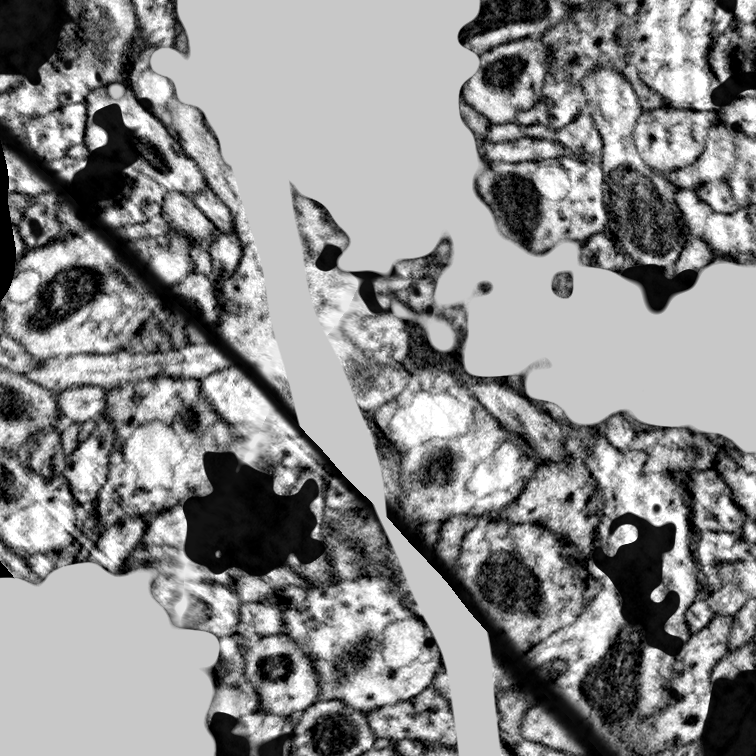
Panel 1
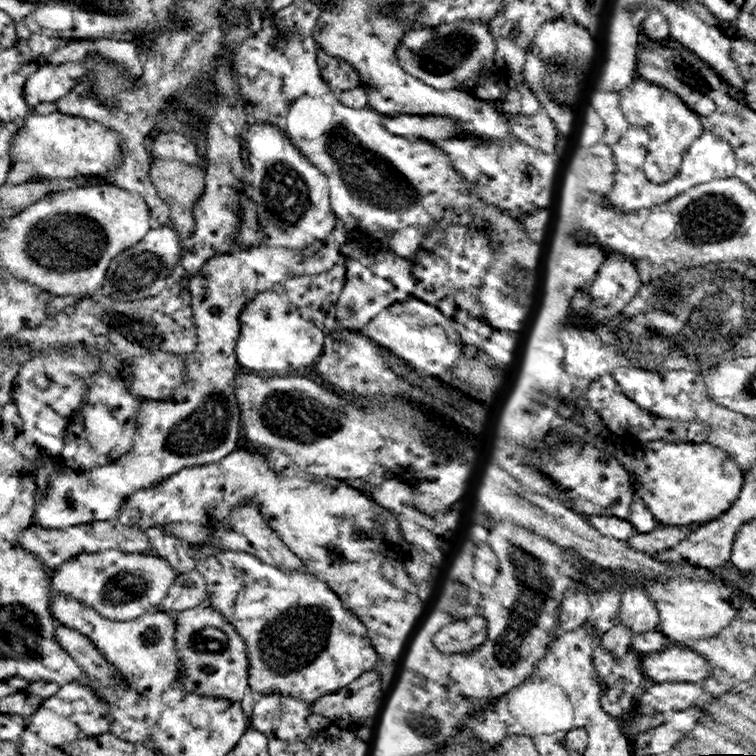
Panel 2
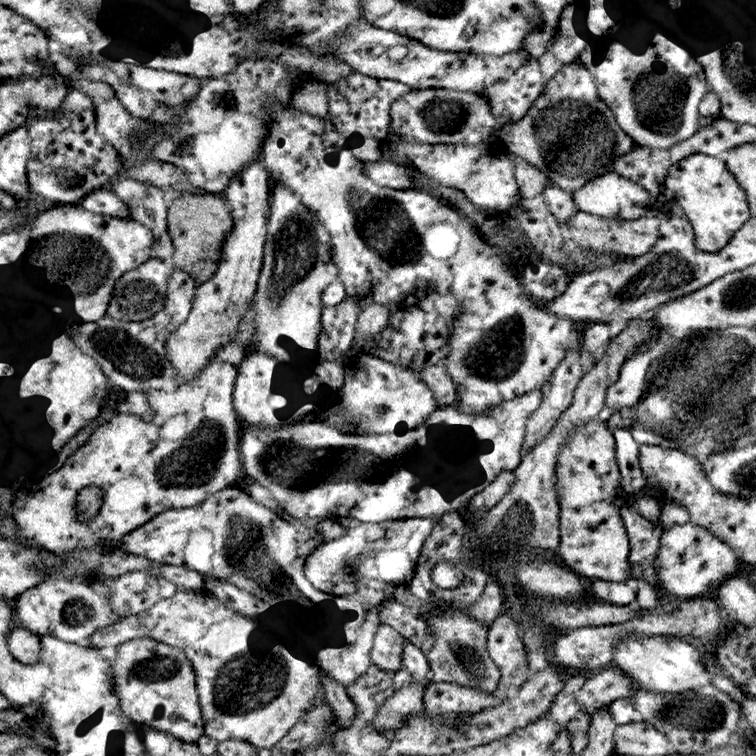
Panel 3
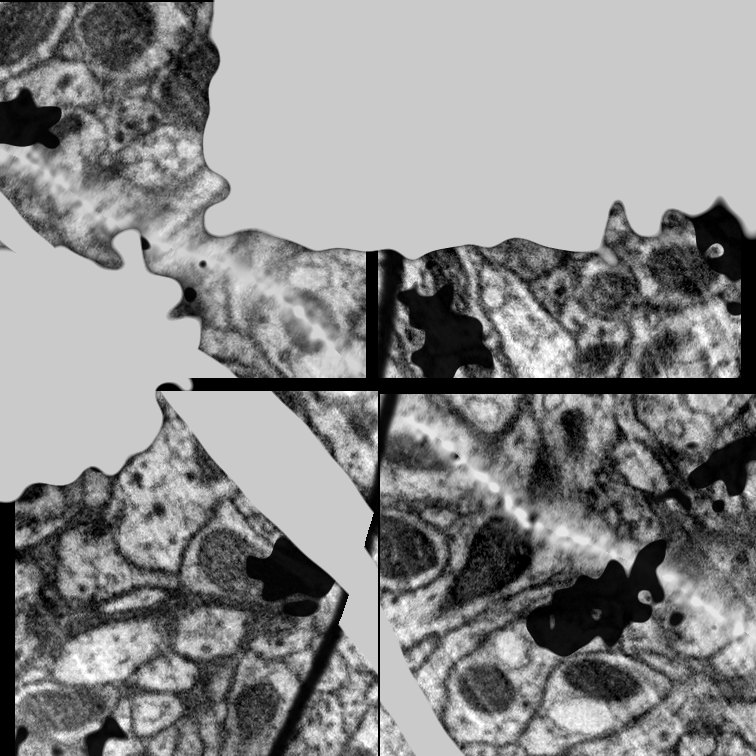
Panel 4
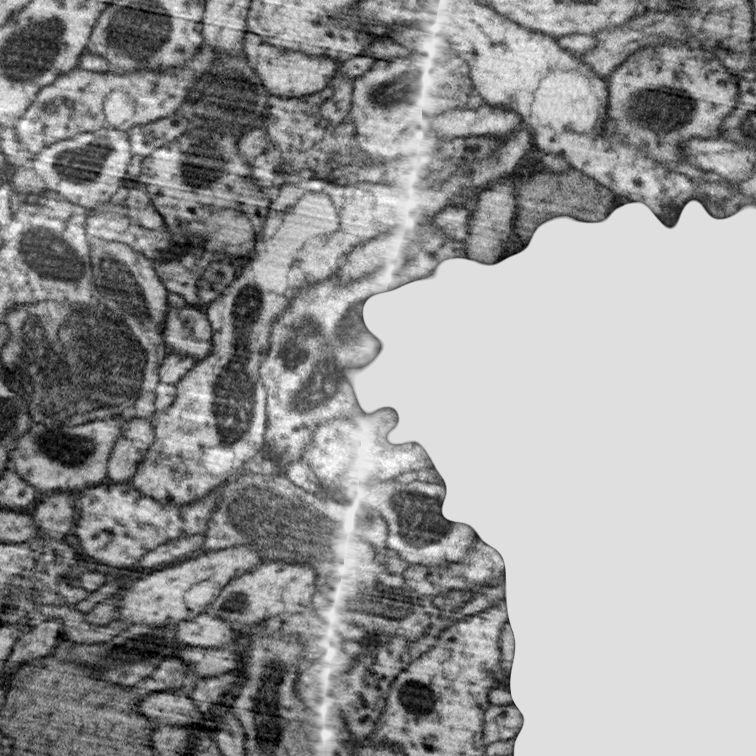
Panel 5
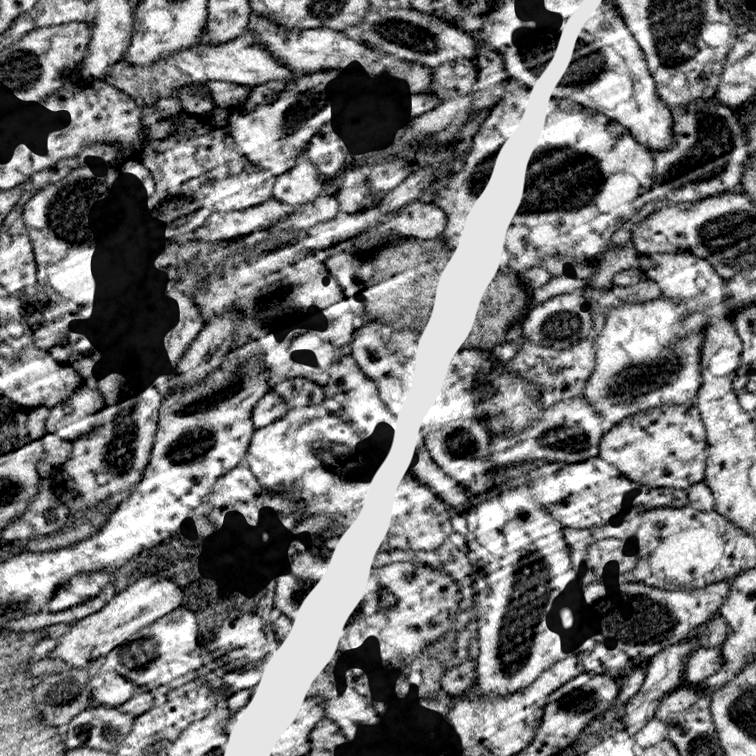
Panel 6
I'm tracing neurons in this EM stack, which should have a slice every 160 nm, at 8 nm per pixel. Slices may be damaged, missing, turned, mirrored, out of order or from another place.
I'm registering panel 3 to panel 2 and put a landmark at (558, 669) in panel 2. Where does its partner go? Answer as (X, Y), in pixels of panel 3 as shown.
(539, 727)

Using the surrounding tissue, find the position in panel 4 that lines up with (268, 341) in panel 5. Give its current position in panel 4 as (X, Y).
(279, 329)

